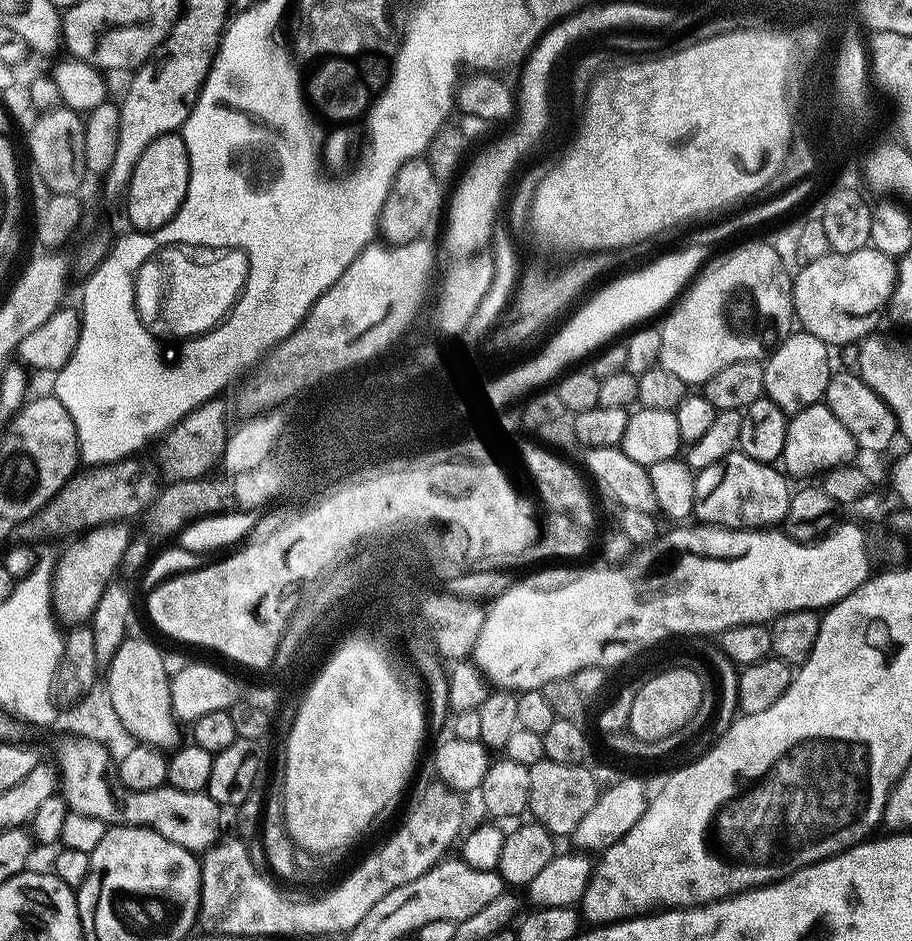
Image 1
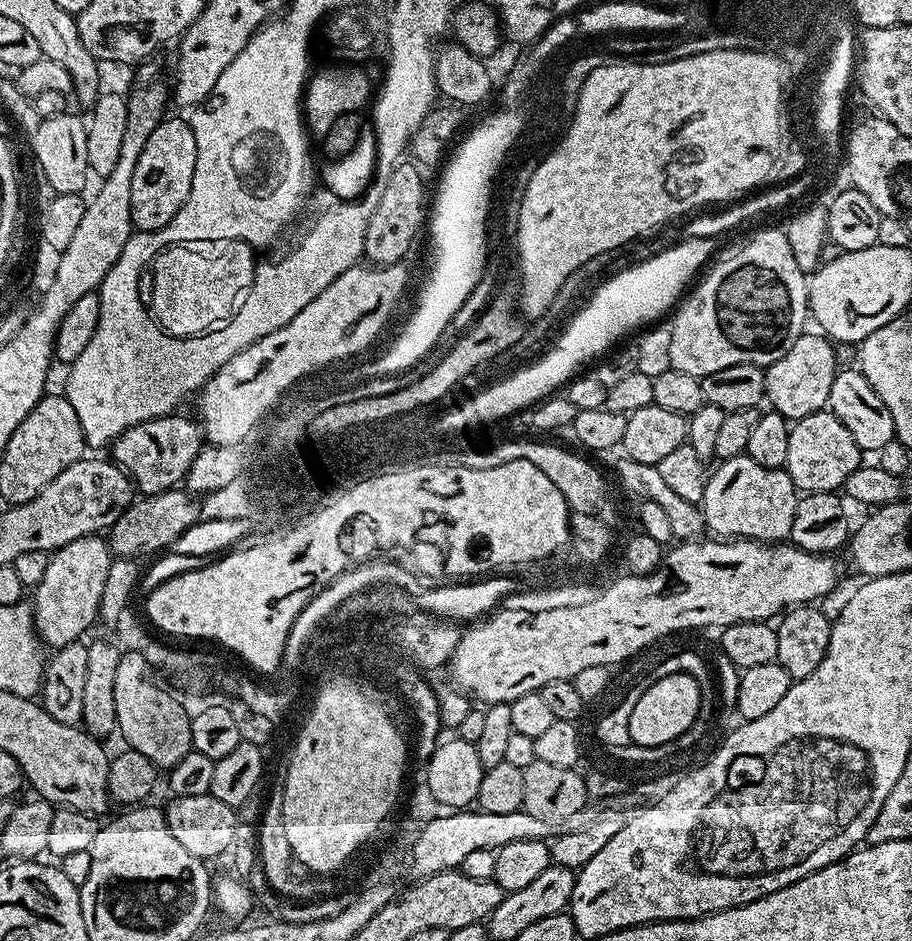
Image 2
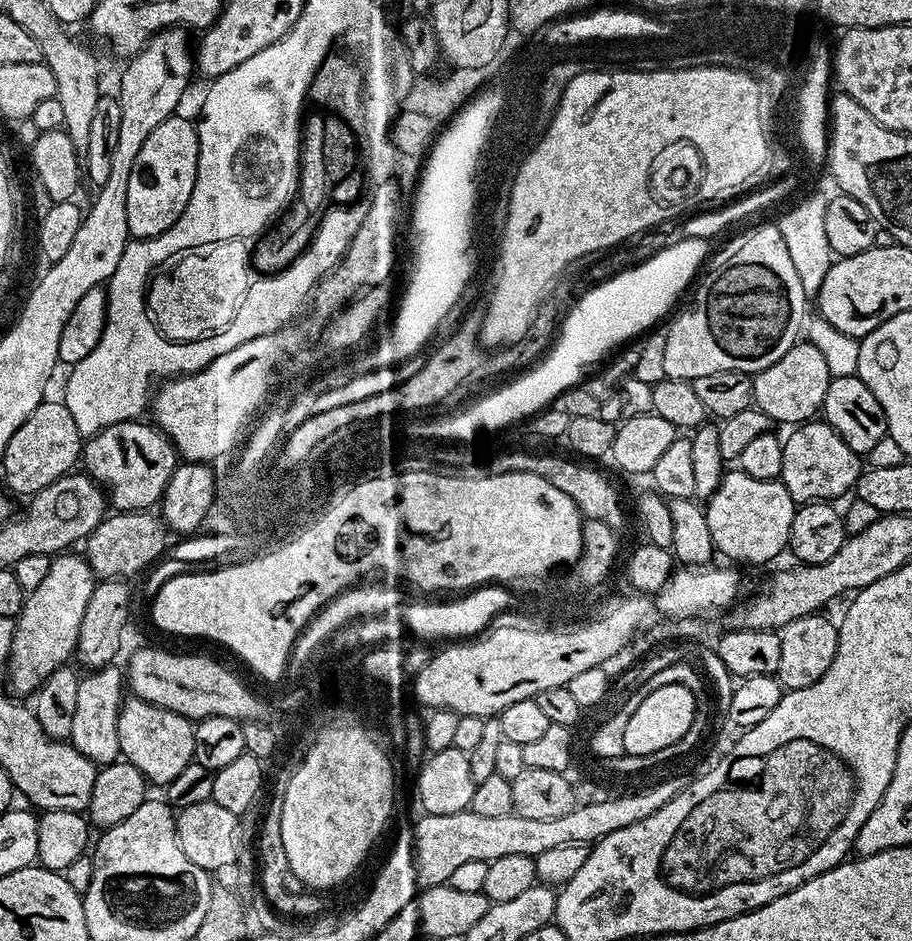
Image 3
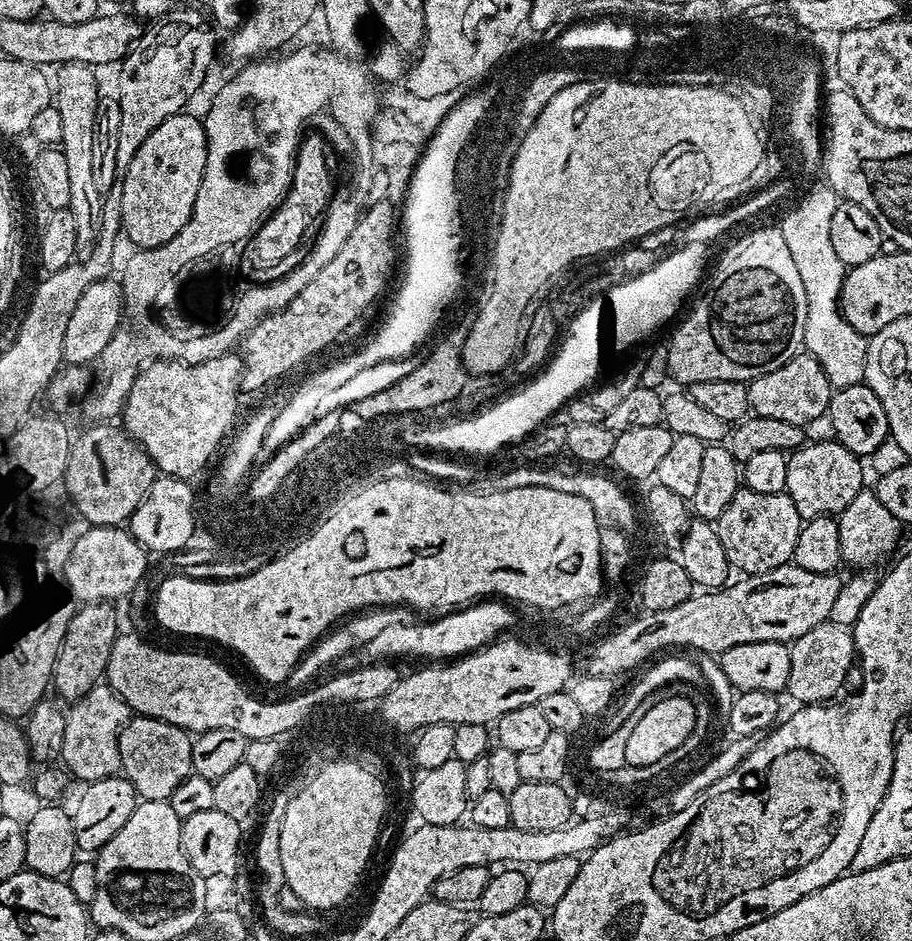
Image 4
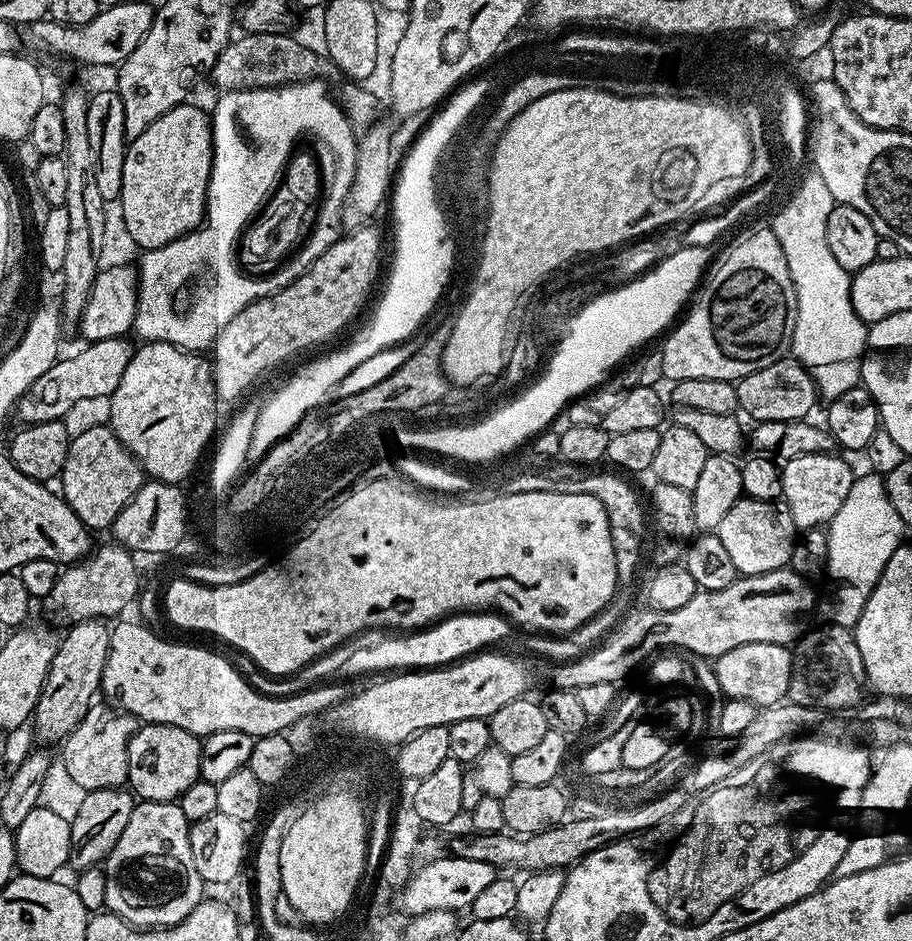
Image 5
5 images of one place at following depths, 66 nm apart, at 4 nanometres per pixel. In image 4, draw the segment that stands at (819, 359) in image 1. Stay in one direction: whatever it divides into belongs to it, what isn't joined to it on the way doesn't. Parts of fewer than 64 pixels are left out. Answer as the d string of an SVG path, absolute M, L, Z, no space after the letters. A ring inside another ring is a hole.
M807 354L790 356L747 381L746 404L757 416L778 418L778 422L804 426L807 425L807 420L816 420L819 416L821 419L827 413L828 400L834 388L828 383L822 366L813 356Z

